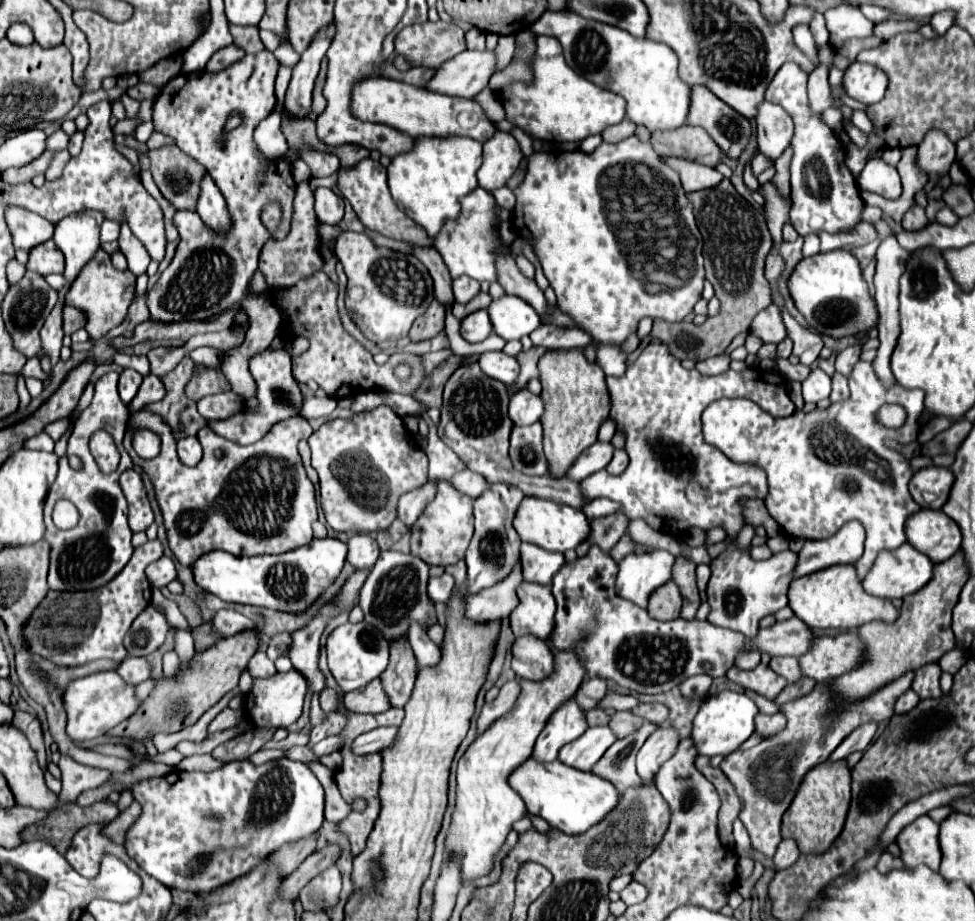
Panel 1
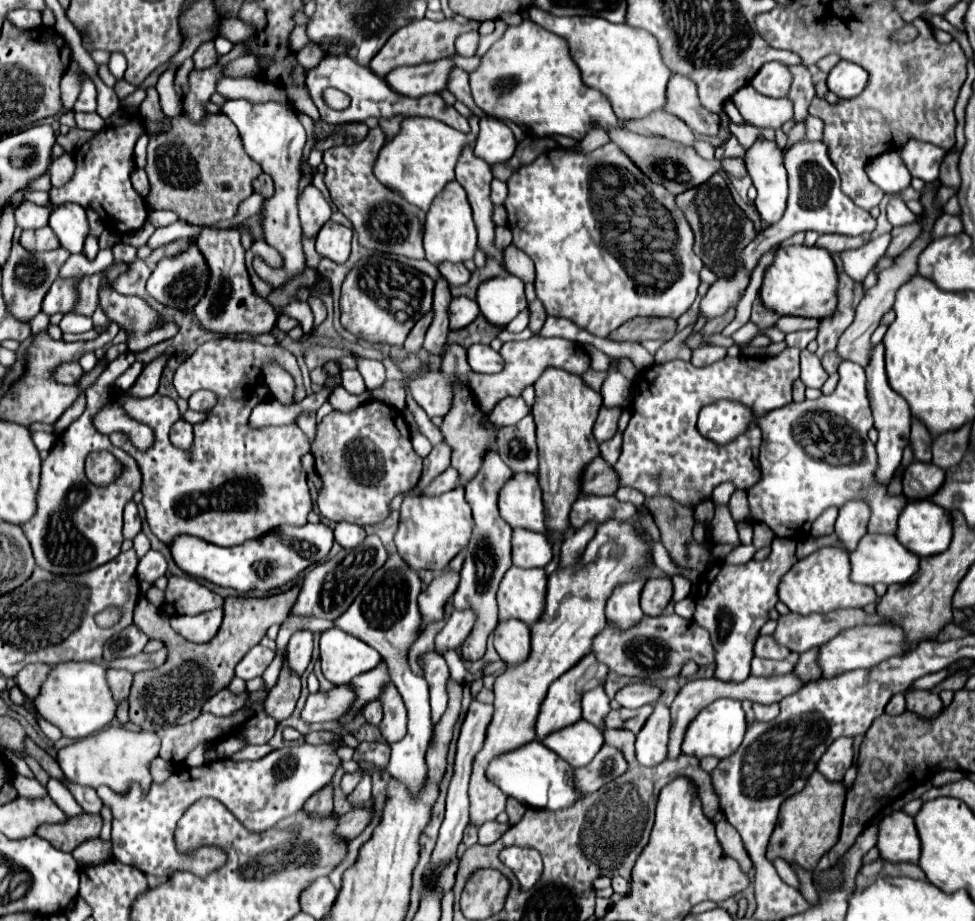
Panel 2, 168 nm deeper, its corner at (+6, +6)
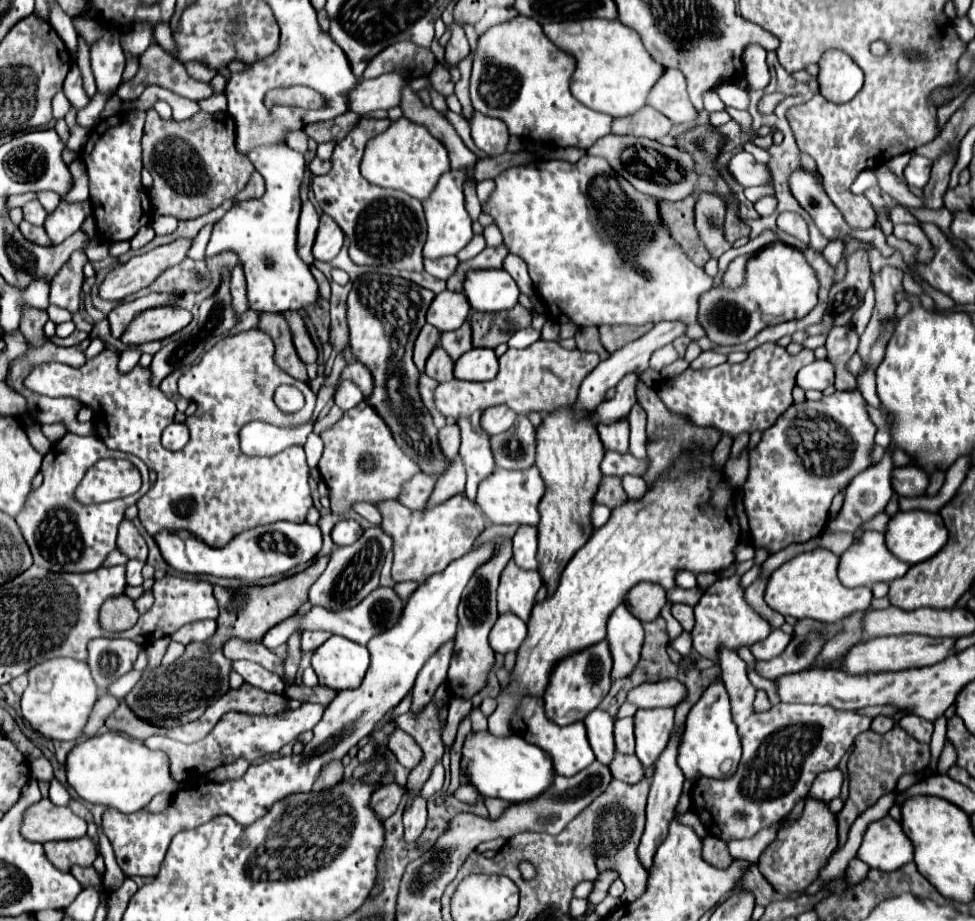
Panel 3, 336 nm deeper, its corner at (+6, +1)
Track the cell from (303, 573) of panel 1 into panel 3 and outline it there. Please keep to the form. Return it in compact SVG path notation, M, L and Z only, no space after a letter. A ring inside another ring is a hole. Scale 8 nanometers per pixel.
M272 523L240 533L236 541L224 545L224 549L212 549L204 545L196 535L176 531L176 533L158 533L156 543L162 551L164 561L182 573L192 575L212 575L226 579L242 579L250 585L256 585L260 579L282 579L294 567L310 565L322 549L322 533L318 525L310 523Z

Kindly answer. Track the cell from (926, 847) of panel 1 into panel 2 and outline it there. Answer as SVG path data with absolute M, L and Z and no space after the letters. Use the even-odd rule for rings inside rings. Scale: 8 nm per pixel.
M904 812L886 814L878 824L876 848L882 860L916 864L920 858L920 838L912 816Z

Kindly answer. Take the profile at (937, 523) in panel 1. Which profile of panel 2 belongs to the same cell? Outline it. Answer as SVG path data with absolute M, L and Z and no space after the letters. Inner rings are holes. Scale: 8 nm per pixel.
M910 500L898 516L896 538L916 556L940 554L950 546L952 518L930 500Z

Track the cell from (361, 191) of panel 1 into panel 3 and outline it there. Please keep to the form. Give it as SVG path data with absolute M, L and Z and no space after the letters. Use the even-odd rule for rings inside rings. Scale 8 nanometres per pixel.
M362 119L352 133L336 143L332 153L332 169L328 175L314 177L312 189L320 209L330 215L340 229L350 237L350 259L358 265L374 267L394 267L406 271L422 271L422 247L426 241L426 219L424 207L420 201L408 197L400 191L388 191L368 183L360 173L360 161L366 149L366 143L378 133L386 131L390 125L388 119ZM378 125L378 131L376 131Z

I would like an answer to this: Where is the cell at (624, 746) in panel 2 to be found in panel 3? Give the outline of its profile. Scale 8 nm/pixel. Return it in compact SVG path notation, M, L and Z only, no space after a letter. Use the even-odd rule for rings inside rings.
M618 751L610 763L610 771L614 779L628 781L628 783L636 783L640 781L640 777L644 777L644 767L640 765L636 755L622 755Z

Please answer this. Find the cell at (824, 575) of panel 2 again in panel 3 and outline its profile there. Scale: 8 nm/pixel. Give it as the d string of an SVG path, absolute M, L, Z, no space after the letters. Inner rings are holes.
M816 549L810 553L796 555L792 561L778 567L770 579L764 593L764 601L782 615L792 615L794 619L812 617L818 621L842 621L844 617L866 611L872 601L872 591L868 587L848 589L838 579L840 557L828 549Z

